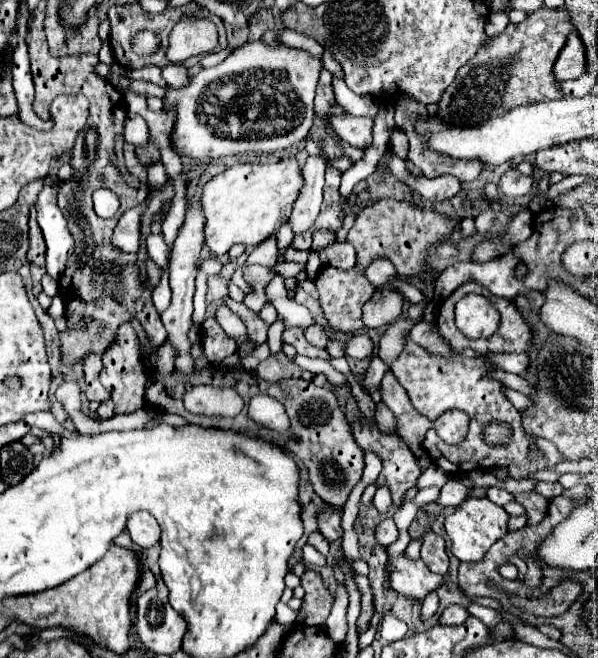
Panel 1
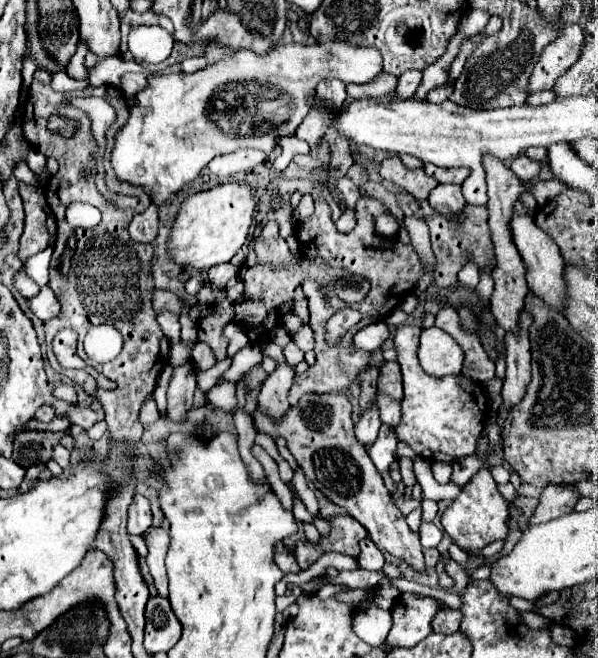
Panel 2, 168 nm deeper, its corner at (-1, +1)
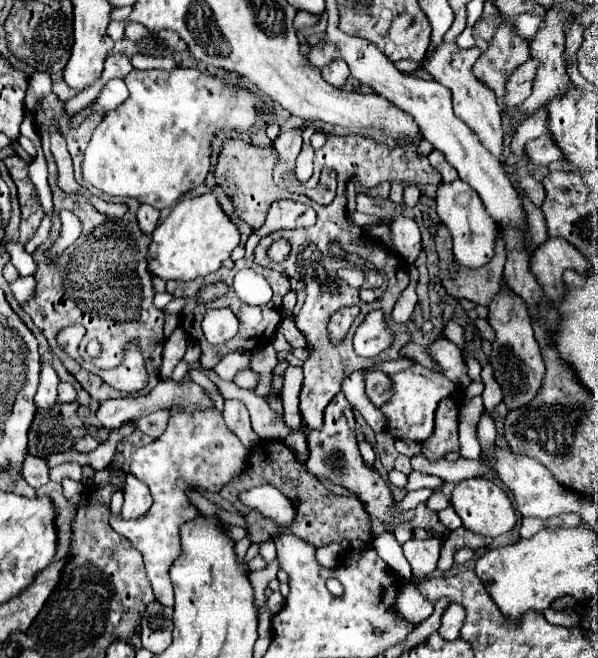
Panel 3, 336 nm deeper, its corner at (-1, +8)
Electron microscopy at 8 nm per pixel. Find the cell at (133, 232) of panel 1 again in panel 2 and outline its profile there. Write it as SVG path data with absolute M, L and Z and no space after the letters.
M151 203L143 213L135 215L129 223L129 235L137 243L151 243L158 234L159 215L155 203Z

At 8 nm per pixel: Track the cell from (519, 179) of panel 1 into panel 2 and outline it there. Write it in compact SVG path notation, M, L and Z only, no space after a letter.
M519 155L519 157L511 163L511 171L513 171L523 183L533 181L535 175L539 175L539 169L541 169L541 165L539 165L537 161L527 159L525 155Z

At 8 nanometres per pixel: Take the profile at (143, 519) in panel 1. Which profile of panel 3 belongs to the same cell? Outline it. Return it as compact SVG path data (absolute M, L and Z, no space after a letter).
M127 474L127 480L123 486L123 496L125 496L125 502L121 508L121 516L125 520L133 520L133 518L143 516L153 502L149 488L141 480L137 480L133 474Z

